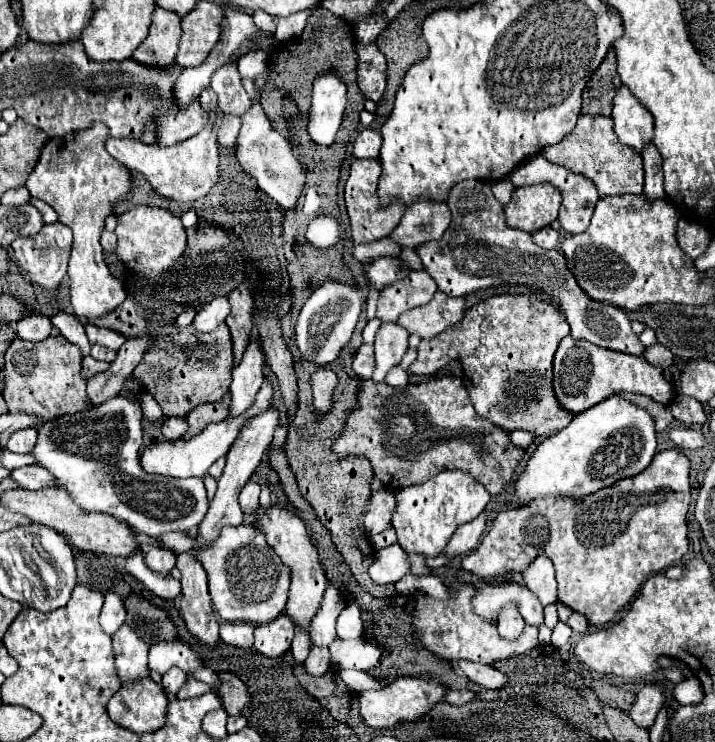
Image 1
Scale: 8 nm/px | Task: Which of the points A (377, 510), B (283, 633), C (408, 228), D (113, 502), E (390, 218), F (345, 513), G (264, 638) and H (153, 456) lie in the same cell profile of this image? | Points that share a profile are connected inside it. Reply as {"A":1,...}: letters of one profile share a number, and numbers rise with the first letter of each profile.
{"A":1,"B":2,"C":3,"D":4,"E":5,"F":6,"G":2,"H":7}

